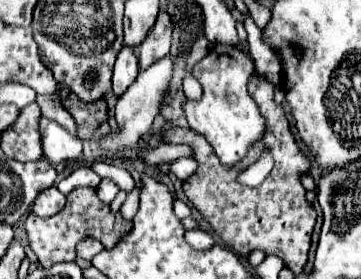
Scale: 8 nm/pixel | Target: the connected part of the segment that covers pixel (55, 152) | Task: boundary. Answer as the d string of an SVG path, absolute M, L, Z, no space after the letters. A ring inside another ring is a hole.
M45 116L39 118L39 132L41 132L41 146L43 146L43 158L47 158L51 164L67 162L67 160L79 160L81 158L81 140L73 134L69 134L61 124L55 120L49 120Z

